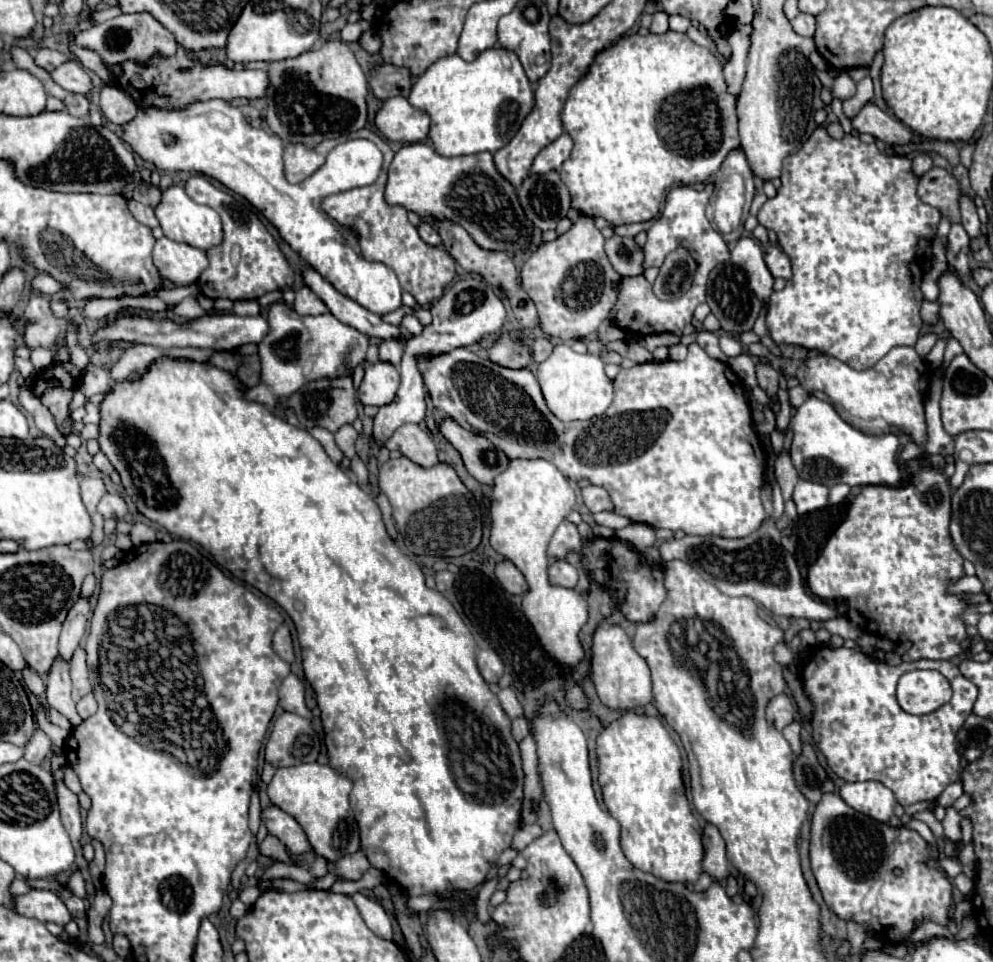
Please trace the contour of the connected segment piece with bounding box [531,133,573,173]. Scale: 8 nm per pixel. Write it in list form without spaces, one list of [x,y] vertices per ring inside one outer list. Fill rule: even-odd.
[[[563,133],[559,139],[555,139],[553,143],[549,143],[539,151],[539,155],[531,165],[531,171],[533,173],[549,173],[551,169],[559,171],[563,161],[569,157],[571,149],[573,149],[573,139],[567,133]]]

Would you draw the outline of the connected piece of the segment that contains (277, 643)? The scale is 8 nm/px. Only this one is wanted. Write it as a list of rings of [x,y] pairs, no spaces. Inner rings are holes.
[[[281,625],[281,627],[275,631],[275,635],[273,635],[273,649],[275,649],[275,653],[277,653],[283,661],[287,661],[287,663],[293,661],[293,641],[291,641],[289,627],[287,627],[287,625]]]

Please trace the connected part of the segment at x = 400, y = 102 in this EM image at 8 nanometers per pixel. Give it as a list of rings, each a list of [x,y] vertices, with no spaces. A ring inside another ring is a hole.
[[[391,97],[375,113],[375,127],[389,141],[415,143],[427,139],[429,115],[411,107],[405,97]]]

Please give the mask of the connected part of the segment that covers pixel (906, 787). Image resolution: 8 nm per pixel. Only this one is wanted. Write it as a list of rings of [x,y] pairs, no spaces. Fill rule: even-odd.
[[[815,647],[805,653],[805,659],[801,663],[801,679],[803,679],[803,691],[809,697],[809,701],[815,707],[813,717],[813,739],[821,753],[827,759],[827,765],[833,773],[837,773],[845,781],[879,781],[887,785],[893,793],[897,803],[903,807],[919,803],[919,801],[935,801],[943,789],[959,779],[961,771],[961,757],[957,753],[957,739],[955,731],[963,725],[963,721],[969,717],[973,703],[977,699],[977,687],[967,681],[961,671],[957,669],[955,661],[909,661],[901,663],[897,667],[891,667],[883,661],[875,661],[867,657],[861,651],[853,649],[831,649],[831,647]],[[913,669],[935,669],[939,671],[953,689],[953,699],[939,707],[933,713],[927,715],[909,715],[905,713],[895,697],[897,679]]]

